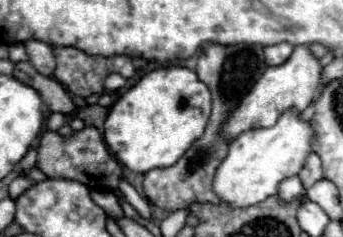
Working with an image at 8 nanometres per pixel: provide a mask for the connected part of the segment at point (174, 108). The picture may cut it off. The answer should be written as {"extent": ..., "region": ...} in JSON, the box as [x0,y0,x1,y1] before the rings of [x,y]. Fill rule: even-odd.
{"extent":[105,65,211,173],"region":[[[171,65],[153,69],[139,79],[115,105],[105,121],[105,141],[117,159],[135,173],[173,165],[197,141],[211,115],[209,87],[193,69]]]}

